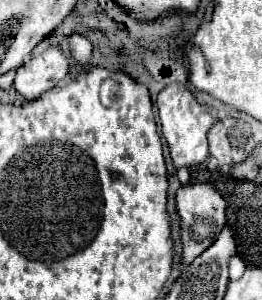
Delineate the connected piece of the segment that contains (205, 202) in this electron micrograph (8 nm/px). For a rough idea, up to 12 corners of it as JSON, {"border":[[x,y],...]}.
{"border":[[209,183],[177,191],[183,263],[225,227],[225,199]]}

